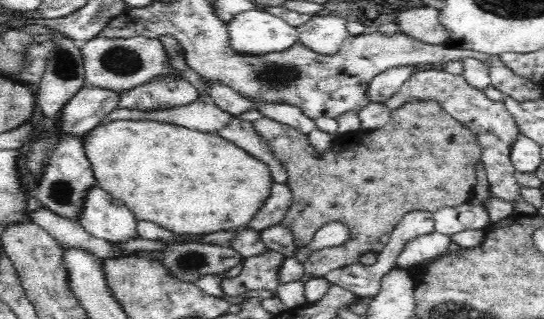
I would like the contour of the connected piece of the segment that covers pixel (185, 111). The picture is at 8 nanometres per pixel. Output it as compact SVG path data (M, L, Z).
M205 94L199 95L195 101L187 105L155 110L154 112L119 107L106 115L101 124L106 125L118 120L159 121L161 123L181 125L183 128L202 133L218 133L229 125L232 119L230 113L223 111L211 99L211 96Z

